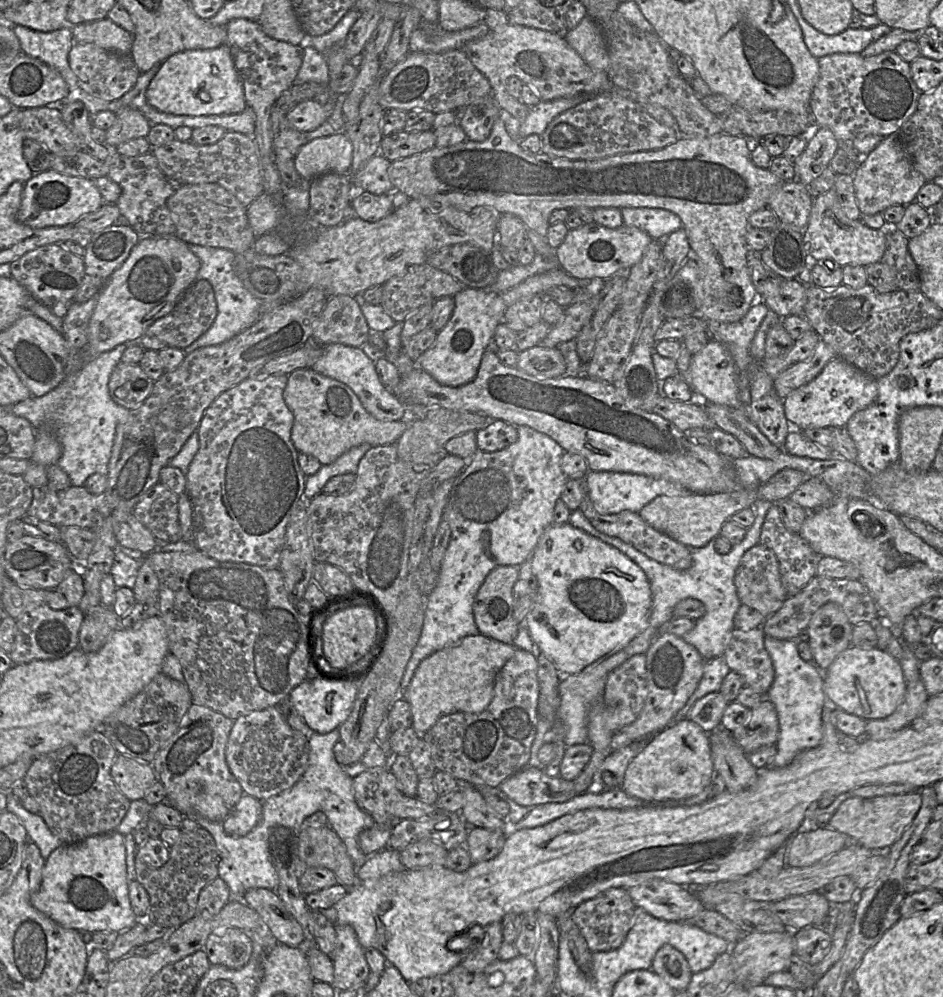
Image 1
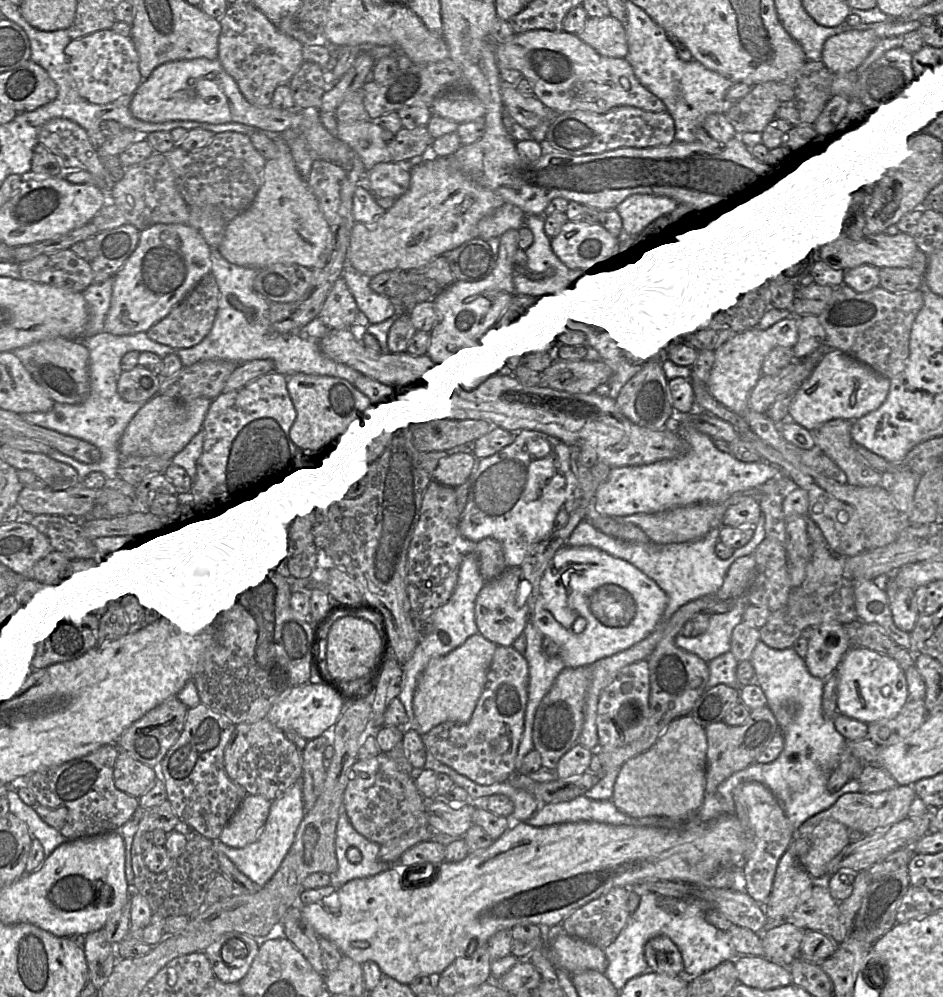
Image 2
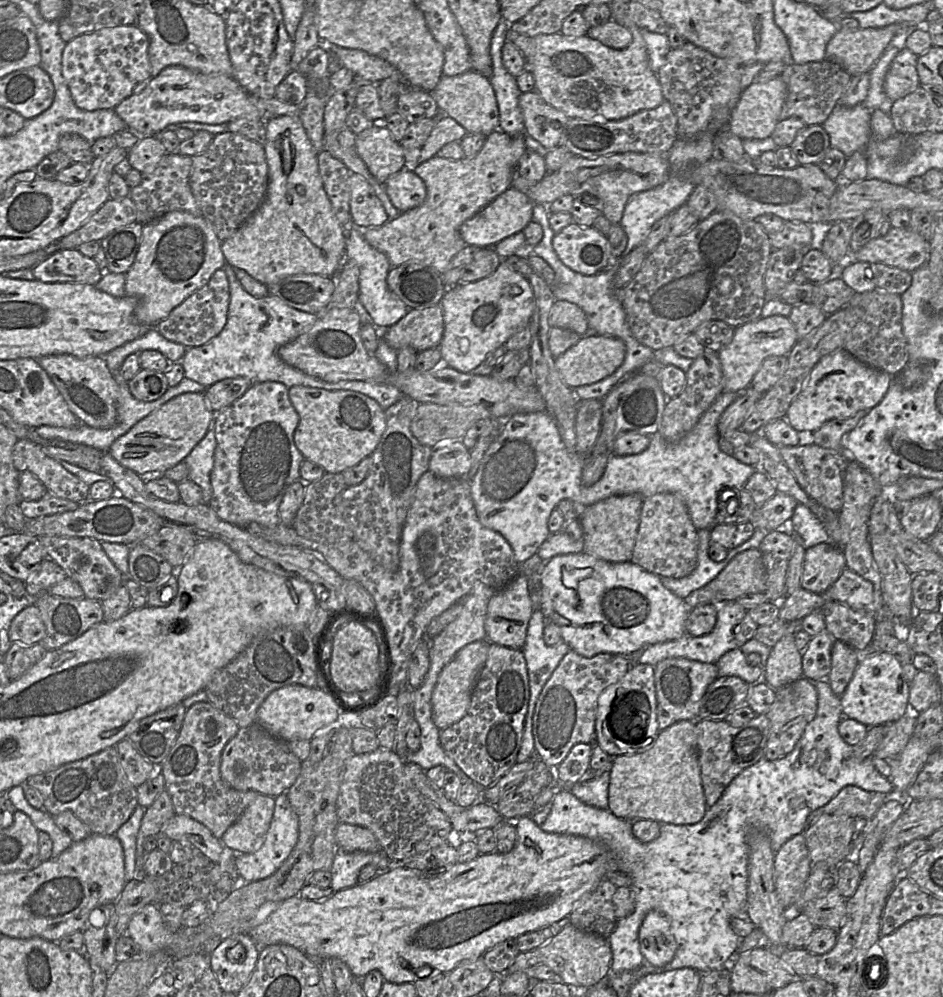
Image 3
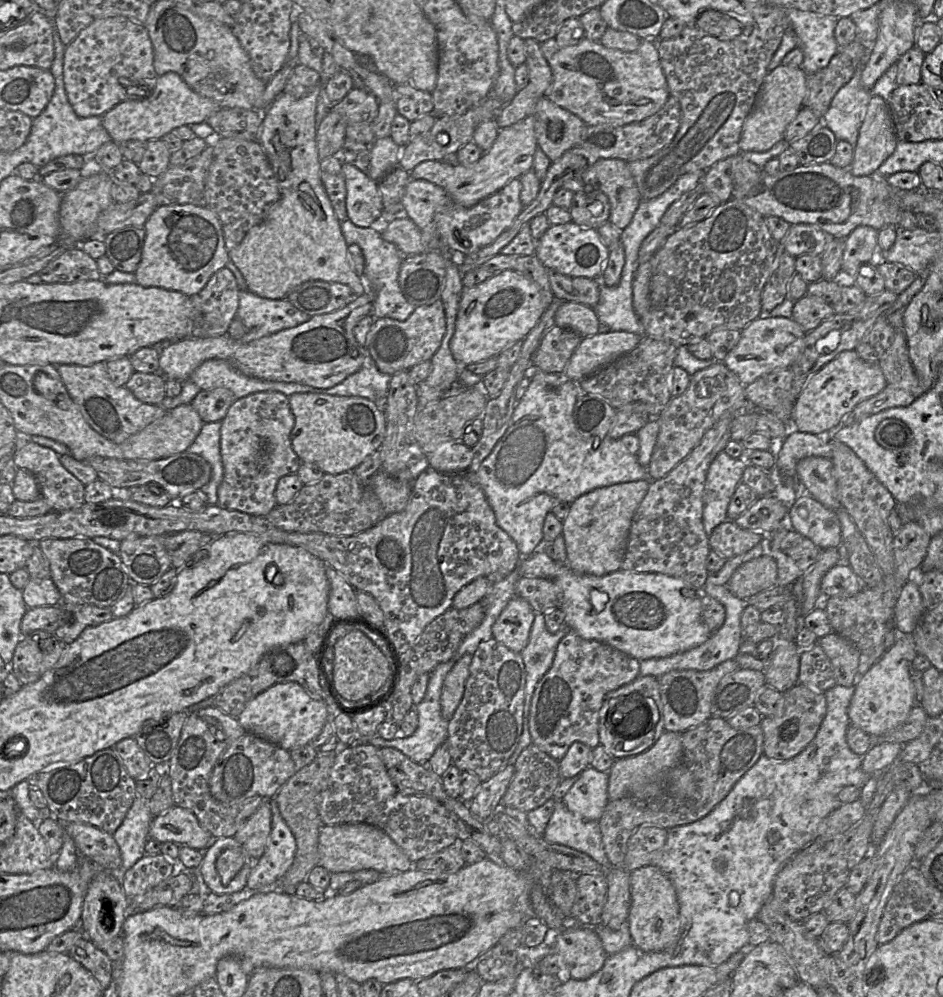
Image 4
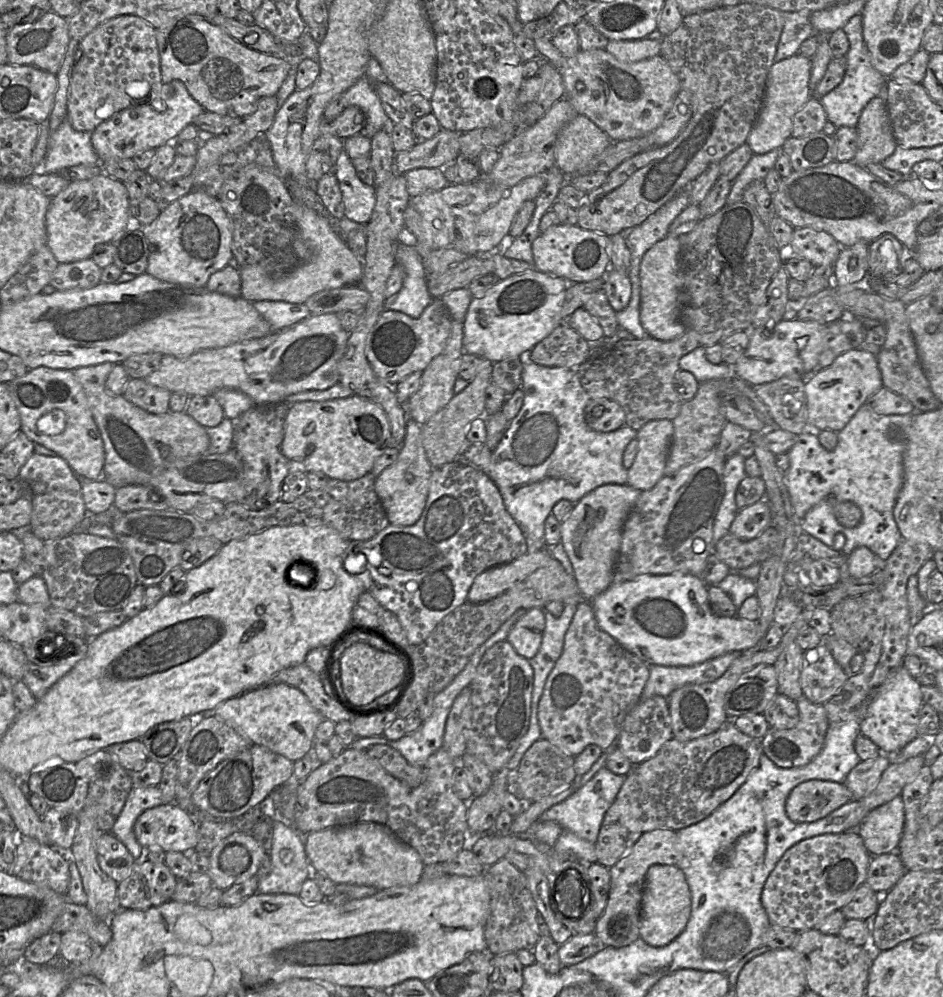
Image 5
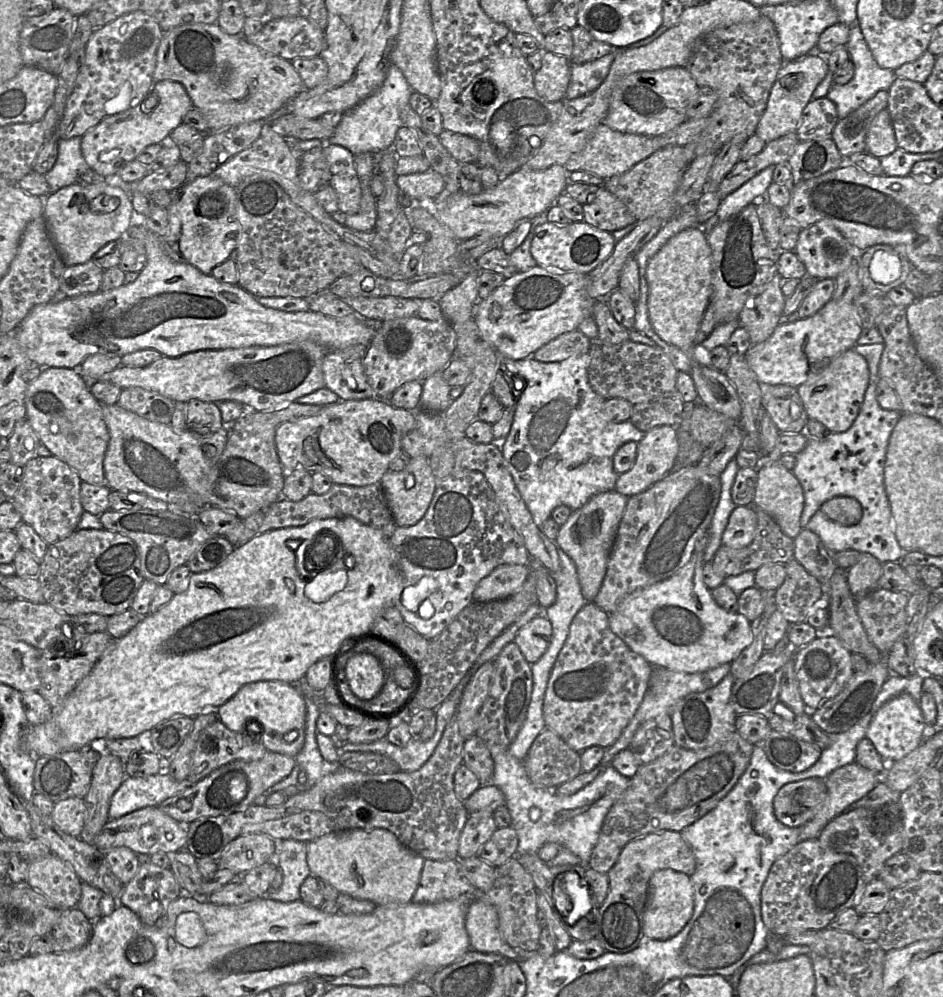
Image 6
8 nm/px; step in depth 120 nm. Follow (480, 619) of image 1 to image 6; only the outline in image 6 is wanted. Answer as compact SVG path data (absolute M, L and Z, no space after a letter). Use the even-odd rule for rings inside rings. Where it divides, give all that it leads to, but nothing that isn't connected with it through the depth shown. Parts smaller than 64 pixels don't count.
M544 615L532 619L516 634L514 642L518 645L526 661L538 661L546 652L552 638L552 624Z

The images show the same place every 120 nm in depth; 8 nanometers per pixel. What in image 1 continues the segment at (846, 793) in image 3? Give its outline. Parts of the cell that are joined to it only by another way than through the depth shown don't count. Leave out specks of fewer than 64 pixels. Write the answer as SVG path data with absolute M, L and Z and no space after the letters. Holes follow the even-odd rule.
M919 790L872 798L851 797L840 804L827 826L855 838L859 845L873 852L885 852L911 824L921 807L921 799Z

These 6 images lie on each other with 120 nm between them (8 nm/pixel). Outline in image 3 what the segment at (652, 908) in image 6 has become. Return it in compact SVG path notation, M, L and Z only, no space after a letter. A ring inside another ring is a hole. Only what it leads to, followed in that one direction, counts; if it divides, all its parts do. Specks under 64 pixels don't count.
M650 911L645 916L639 929L638 940L644 963L656 968L662 968L671 962L677 950L670 920L658 911Z

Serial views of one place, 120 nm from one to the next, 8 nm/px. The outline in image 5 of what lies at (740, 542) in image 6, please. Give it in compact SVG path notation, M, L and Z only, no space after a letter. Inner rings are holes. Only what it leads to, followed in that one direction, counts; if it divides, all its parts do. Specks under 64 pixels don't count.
M762 500L740 509L731 524L729 533L742 541L750 541L759 536L772 523L772 510L769 504Z

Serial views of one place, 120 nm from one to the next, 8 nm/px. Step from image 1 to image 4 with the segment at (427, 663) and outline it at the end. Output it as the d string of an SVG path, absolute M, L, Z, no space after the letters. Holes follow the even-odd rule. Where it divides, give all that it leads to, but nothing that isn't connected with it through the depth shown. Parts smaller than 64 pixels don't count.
M463 655L447 673L441 691L440 704L442 717L450 721L462 701L465 684L470 675L473 655Z

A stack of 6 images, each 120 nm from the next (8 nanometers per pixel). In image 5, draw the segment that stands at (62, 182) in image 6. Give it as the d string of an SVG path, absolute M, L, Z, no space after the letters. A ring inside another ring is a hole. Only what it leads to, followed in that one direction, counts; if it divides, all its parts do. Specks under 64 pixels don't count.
M65 119L58 129L50 132L41 170L58 174L66 168L81 164L102 165L92 146L91 132L77 131L68 119Z

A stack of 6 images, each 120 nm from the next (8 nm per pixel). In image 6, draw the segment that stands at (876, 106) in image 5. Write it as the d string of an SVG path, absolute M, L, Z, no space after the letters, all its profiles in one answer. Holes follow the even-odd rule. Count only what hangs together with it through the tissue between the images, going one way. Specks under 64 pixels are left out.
M888 110L880 111L870 123L866 136L866 152L876 158L890 155L898 148Z

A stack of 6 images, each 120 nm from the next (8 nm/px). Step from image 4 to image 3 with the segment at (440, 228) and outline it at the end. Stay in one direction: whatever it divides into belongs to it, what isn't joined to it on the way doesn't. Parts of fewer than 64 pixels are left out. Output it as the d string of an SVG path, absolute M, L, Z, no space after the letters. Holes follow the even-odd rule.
M409 168L392 174L384 187L391 203L400 213L421 205L427 194L423 180ZM510 186L482 210L466 220L460 227L460 236L468 246L494 247L508 236L523 231L532 221L533 208L534 203L524 193Z

